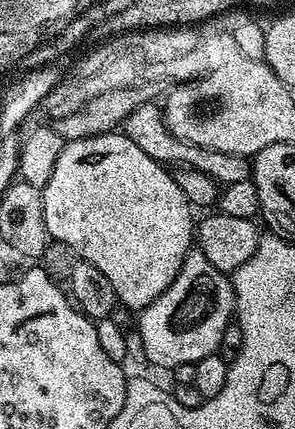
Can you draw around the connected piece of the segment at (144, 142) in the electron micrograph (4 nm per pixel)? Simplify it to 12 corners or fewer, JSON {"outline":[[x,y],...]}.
{"outline":[[145,100],[122,132],[169,168],[189,166],[218,184],[250,177],[247,157],[191,146]]}

